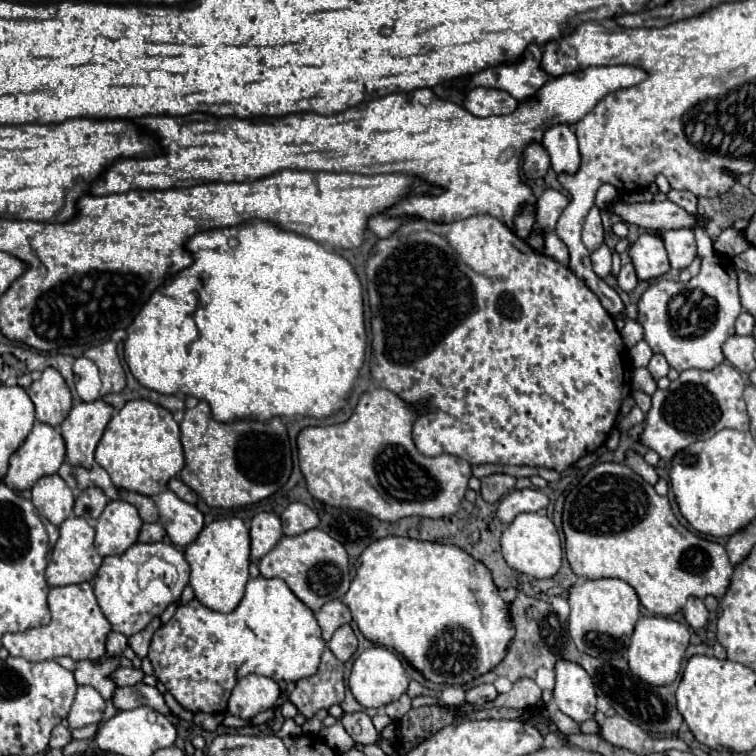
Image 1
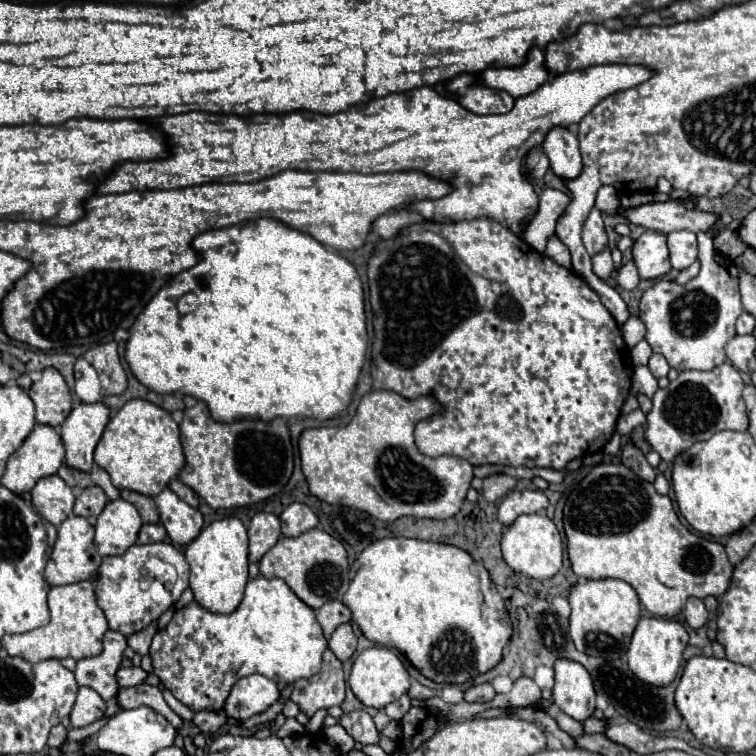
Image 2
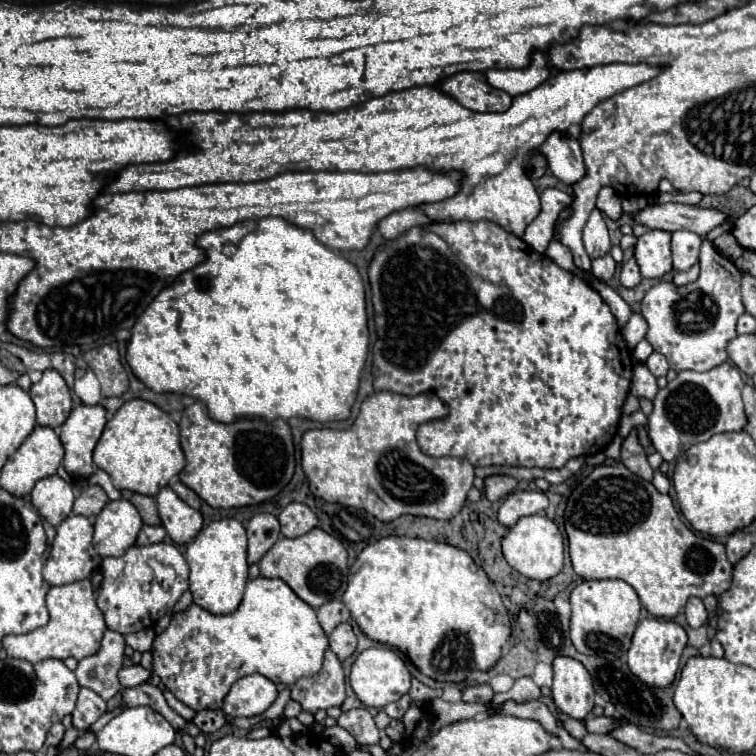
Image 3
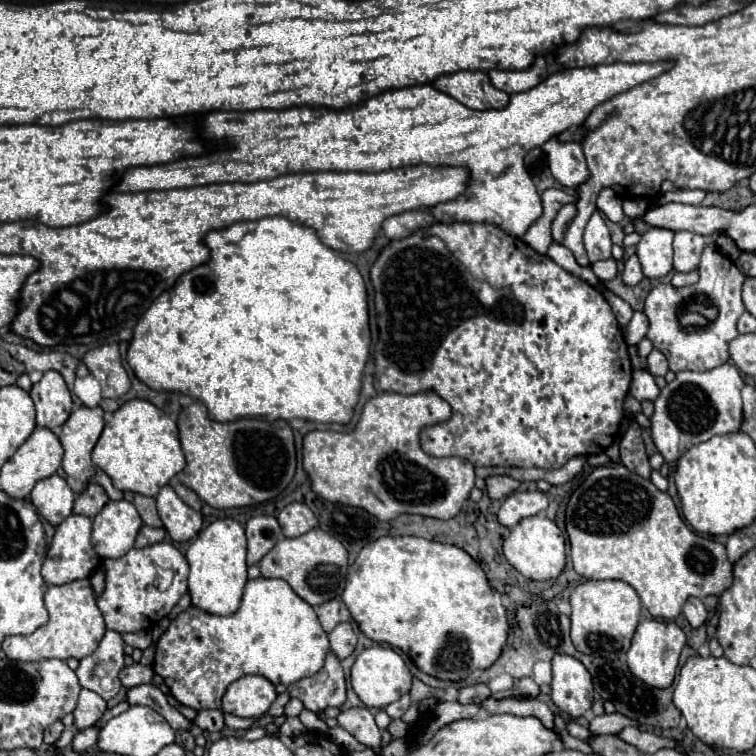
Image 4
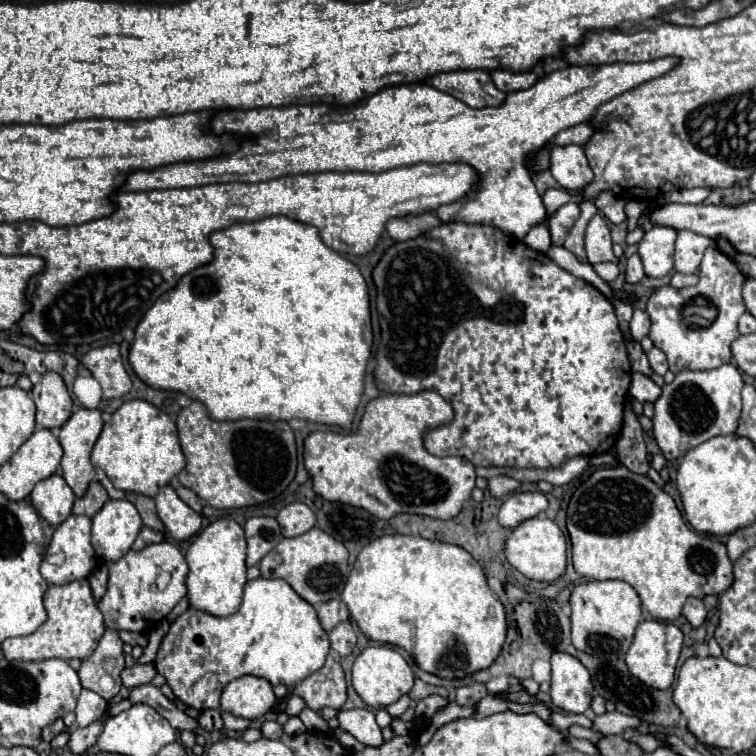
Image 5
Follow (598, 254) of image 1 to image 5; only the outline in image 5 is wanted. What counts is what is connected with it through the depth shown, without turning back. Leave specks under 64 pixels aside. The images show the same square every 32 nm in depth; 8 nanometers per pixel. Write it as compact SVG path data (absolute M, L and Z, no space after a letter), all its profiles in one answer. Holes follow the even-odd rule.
M608 262L608 264L596 264L596 266L594 266L594 272L596 272L602 280L612 282L612 280L618 276L618 266L612 264L612 262Z

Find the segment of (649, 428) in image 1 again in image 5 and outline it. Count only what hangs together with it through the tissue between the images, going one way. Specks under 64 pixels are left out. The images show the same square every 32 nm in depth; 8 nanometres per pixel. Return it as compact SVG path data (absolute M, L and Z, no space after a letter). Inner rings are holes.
M722 364L714 370L682 370L674 382L662 388L660 398L654 402L652 434L668 462L684 456L690 448L710 440L712 436L732 434L740 422L740 390L744 386L742 374L734 364Z

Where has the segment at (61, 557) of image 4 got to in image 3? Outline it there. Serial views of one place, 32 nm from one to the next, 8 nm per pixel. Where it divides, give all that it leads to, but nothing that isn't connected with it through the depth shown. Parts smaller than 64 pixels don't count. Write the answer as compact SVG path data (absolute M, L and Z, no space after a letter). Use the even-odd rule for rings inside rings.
M70 514L60 524L60 528L56 530L56 538L54 538L54 544L52 544L52 550L50 550L50 556L48 556L48 562L42 570L42 574L50 586L72 584L78 580L92 578L92 572L96 572L100 568L100 562L102 562L102 558L92 546L92 524L90 524L90 520L86 516Z

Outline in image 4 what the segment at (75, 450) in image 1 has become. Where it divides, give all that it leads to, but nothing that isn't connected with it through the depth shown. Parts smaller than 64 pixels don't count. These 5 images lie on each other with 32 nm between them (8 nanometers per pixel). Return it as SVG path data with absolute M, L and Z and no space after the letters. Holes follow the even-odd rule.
M76 408L64 422L60 432L60 442L64 446L62 468L66 472L66 482L74 492L82 492L90 478L94 476L92 450L104 428L102 408Z

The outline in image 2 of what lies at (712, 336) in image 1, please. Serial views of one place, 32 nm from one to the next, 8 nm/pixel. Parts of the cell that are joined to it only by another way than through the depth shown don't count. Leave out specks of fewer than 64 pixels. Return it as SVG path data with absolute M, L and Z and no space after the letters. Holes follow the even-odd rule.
M698 232L698 260L702 262L698 276L680 286L672 280L660 280L642 294L640 320L646 326L646 342L654 352L662 354L670 368L712 370L726 362L724 344L736 336L736 318L744 312L738 292L738 268L734 262L714 250L708 232Z

